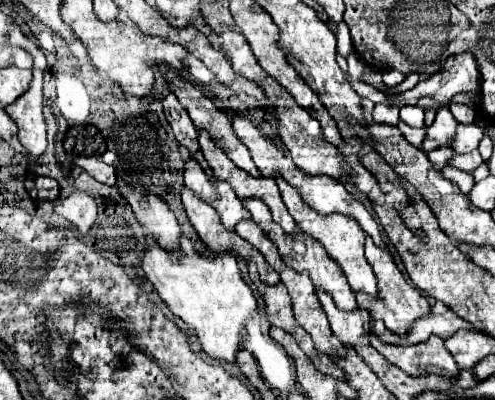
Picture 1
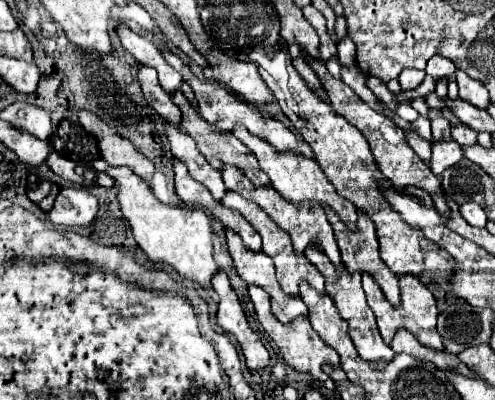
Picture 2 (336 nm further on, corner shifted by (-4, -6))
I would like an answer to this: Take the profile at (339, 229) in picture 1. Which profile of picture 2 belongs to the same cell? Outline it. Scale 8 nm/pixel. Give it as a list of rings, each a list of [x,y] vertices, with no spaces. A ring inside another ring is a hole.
[[[234,127],[232,133],[234,133],[234,137],[238,137],[238,139],[258,157],[258,163],[260,163],[262,171],[270,177],[272,187],[274,187],[284,199],[288,199],[288,201],[292,201],[292,203],[304,203],[304,201],[312,201],[312,203],[318,203],[318,205],[324,205],[324,203],[326,203],[326,205],[330,205],[330,207],[340,215],[340,219],[342,219],[348,227],[356,229],[356,219],[358,219],[356,207],[354,207],[348,199],[344,199],[344,197],[340,197],[340,195],[336,193],[334,185],[326,179],[326,175],[322,173],[320,165],[318,165],[312,157],[298,155],[298,153],[294,153],[294,151],[276,151],[270,143],[264,143],[264,139],[256,137],[256,135],[250,135],[246,127]]]

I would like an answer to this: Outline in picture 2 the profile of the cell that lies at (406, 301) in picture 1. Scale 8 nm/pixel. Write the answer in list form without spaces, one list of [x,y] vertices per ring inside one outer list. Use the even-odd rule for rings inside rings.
[[[324,205],[324,211],[328,215],[328,221],[332,223],[334,227],[334,233],[336,233],[336,241],[338,241],[338,247],[340,247],[340,253],[342,253],[342,263],[346,265],[346,269],[352,273],[352,271],[368,271],[374,281],[380,285],[382,293],[386,295],[386,299],[398,307],[400,305],[400,289],[398,289],[398,277],[388,269],[388,265],[380,259],[380,251],[378,251],[378,237],[376,237],[376,231],[374,231],[374,223],[362,213],[358,211],[358,221],[356,221],[356,229],[348,229],[346,223],[328,207]]]

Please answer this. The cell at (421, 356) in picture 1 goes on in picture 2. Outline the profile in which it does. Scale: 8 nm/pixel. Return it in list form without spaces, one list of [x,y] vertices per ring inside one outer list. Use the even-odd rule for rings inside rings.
[[[362,273],[364,281],[362,281],[362,287],[366,291],[366,297],[368,297],[368,305],[372,307],[374,315],[376,315],[376,325],[378,325],[378,331],[382,335],[382,339],[386,343],[392,341],[392,333],[398,331],[398,327],[404,327],[408,329],[416,339],[420,339],[420,343],[424,343],[426,347],[432,347],[432,349],[444,349],[442,347],[442,339],[436,331],[436,317],[438,317],[438,309],[436,309],[436,299],[432,295],[432,291],[416,277],[416,275],[404,275],[400,277],[400,307],[394,307],[388,303],[388,299],[384,299],[384,293],[380,291],[380,287],[376,285],[376,281],[368,275],[368,273]]]

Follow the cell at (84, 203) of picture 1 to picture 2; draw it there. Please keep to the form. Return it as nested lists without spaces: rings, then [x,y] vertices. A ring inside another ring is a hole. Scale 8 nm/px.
[[[66,187],[58,193],[48,217],[54,225],[90,225],[98,213],[96,197],[84,187]]]

